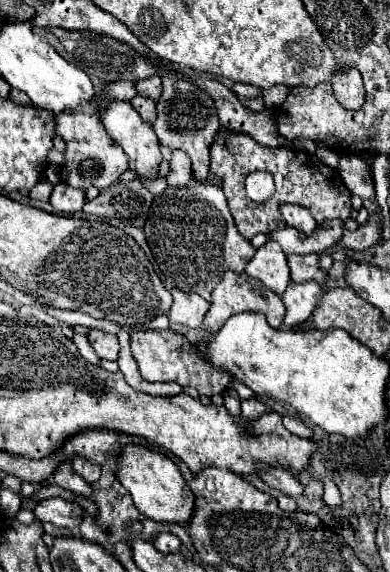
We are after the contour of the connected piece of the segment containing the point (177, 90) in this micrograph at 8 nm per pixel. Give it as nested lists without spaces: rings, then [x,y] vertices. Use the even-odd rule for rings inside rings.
[[[162,78],[164,92],[158,100],[158,118],[154,122],[154,132],[162,146],[168,146],[170,150],[182,150],[192,160],[192,178],[196,182],[204,182],[208,178],[208,166],[210,166],[210,142],[214,140],[214,134],[220,128],[218,114],[214,106],[210,106],[210,98],[202,94],[202,90],[194,90],[188,82],[182,82],[182,78]]]

